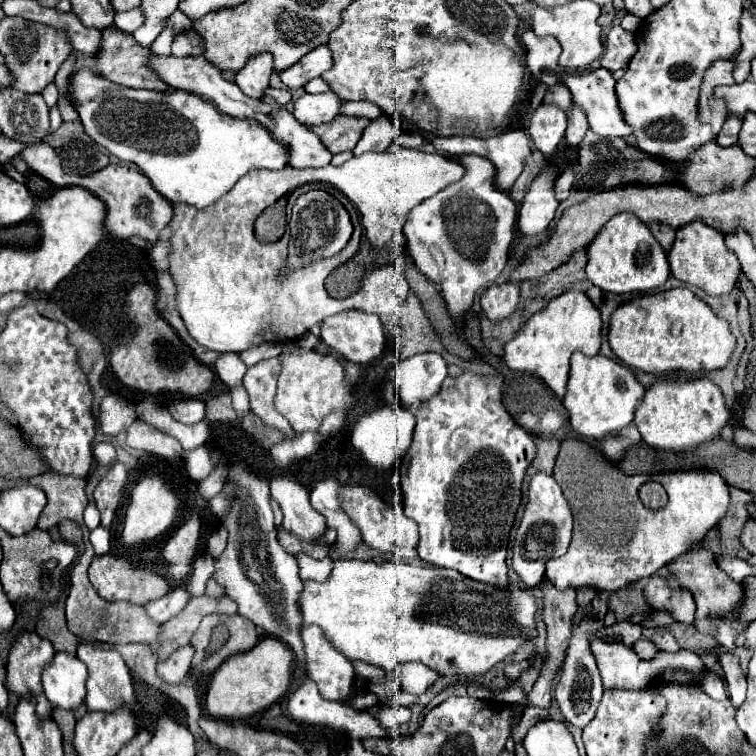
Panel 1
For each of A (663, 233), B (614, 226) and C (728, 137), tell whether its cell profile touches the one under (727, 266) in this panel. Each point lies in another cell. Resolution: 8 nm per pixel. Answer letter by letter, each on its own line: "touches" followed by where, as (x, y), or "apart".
A: touches (674, 242)
B: touches (669, 264)
C: apart

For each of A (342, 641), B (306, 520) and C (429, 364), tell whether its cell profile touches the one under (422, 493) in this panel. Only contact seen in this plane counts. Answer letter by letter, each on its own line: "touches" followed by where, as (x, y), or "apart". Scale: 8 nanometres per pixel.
A: touches (471, 579)
B: apart
C: touches (435, 392)

